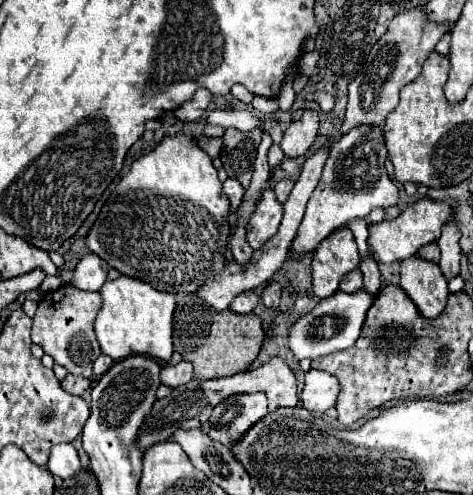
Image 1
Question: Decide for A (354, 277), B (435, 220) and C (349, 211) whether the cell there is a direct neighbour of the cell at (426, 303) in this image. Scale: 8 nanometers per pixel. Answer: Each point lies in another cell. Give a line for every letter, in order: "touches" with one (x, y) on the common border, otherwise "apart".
A: apart
B: touches (408, 258)
C: apart

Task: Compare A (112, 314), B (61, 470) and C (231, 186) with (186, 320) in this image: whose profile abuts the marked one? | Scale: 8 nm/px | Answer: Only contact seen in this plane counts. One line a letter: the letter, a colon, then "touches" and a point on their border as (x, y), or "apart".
A: touches (172, 327)
B: apart
C: apart

